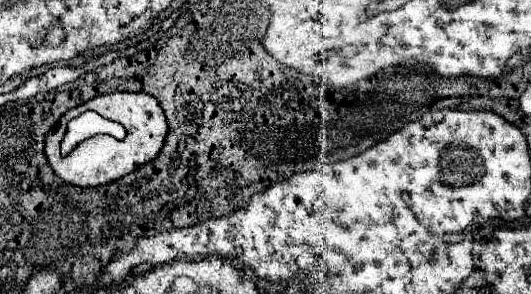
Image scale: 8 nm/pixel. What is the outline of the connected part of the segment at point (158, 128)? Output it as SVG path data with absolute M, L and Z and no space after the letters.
M146 93L100 95L100 97L94 97L94 99L90 99L90 101L86 101L84 105L78 107L78 115L82 115L86 111L96 111L98 115L102 115L110 121L118 121L126 129L126 137L122 141L118 141L110 135L97 135L82 142L69 155L62 156L60 143L64 139L66 125L72 119L72 113L66 113L58 121L58 125L48 133L46 147L44 147L50 167L54 169L54 173L62 181L66 181L70 185L78 185L78 187L106 185L106 183L112 183L112 181L132 173L140 165L156 159L156 155L160 153L160 149L164 145L164 139L166 139L166 133L168 133L168 123L166 123L162 107L158 105L158 101L152 95L146 95Z

